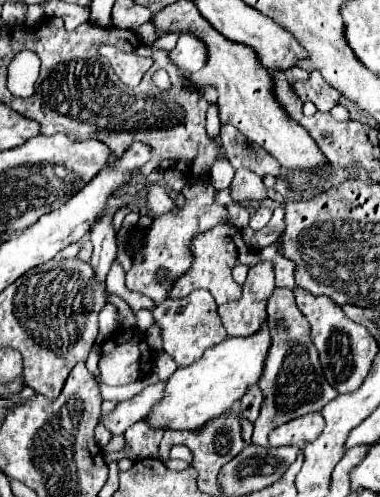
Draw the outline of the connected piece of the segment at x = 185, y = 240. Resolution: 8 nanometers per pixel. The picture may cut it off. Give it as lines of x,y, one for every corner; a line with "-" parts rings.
209,182
185,184
185,188
181,192
187,198
187,206
181,208
175,216
169,214
169,216
157,218
151,224
151,230
147,232
147,258
139,266
133,266
127,272
127,288
149,296
155,304
167,300
173,284
191,268
191,264
193,264
191,240
197,234
219,224
221,220
229,220
227,208
215,204
215,200
213,200
215,188

